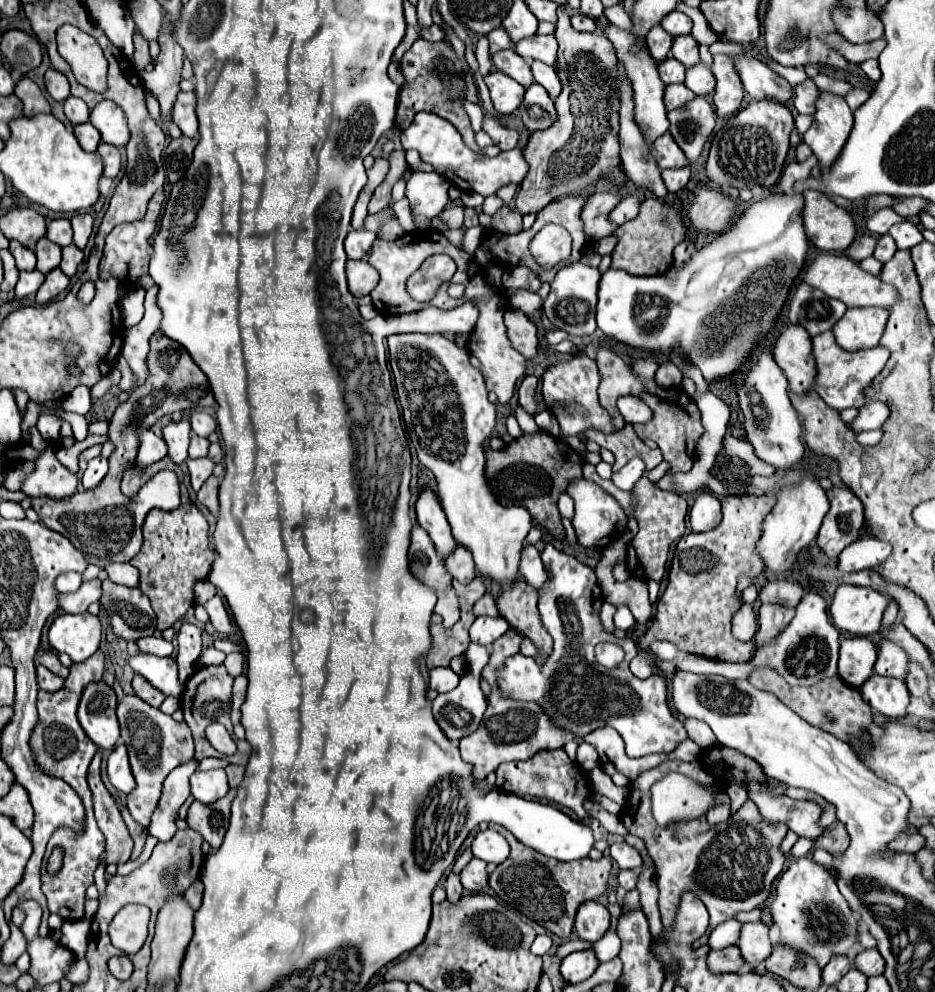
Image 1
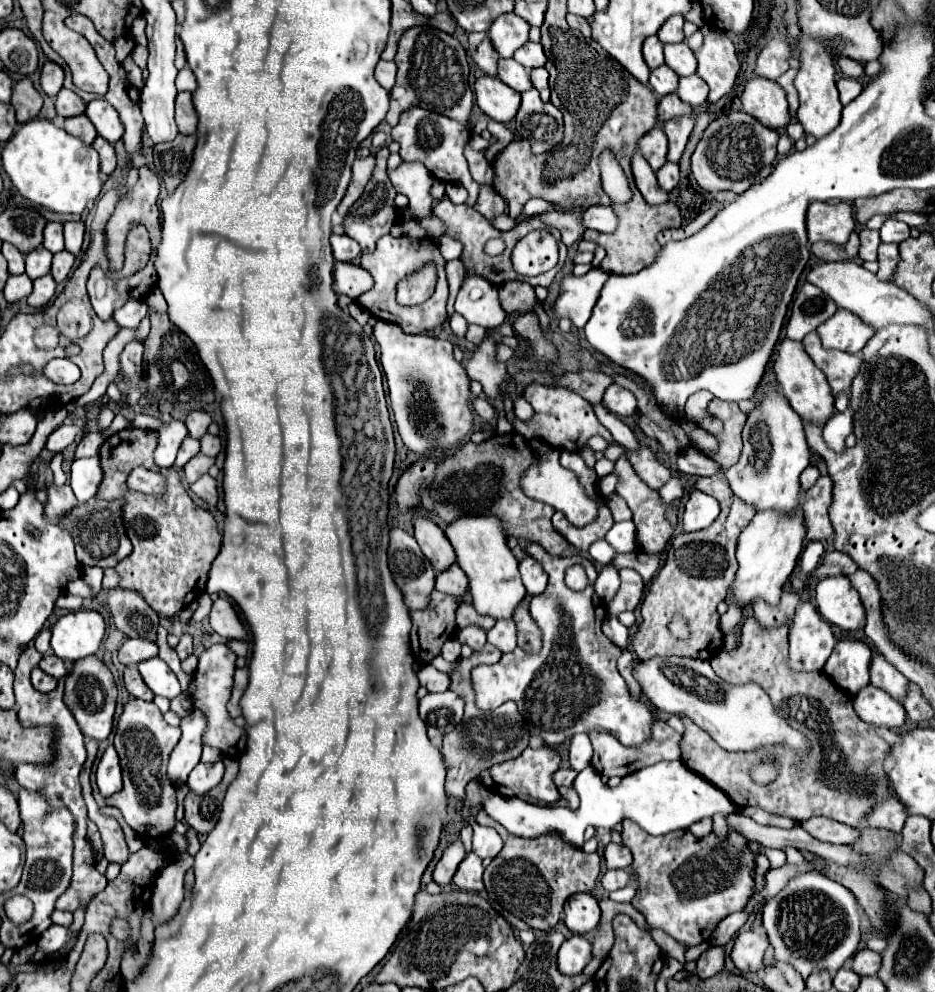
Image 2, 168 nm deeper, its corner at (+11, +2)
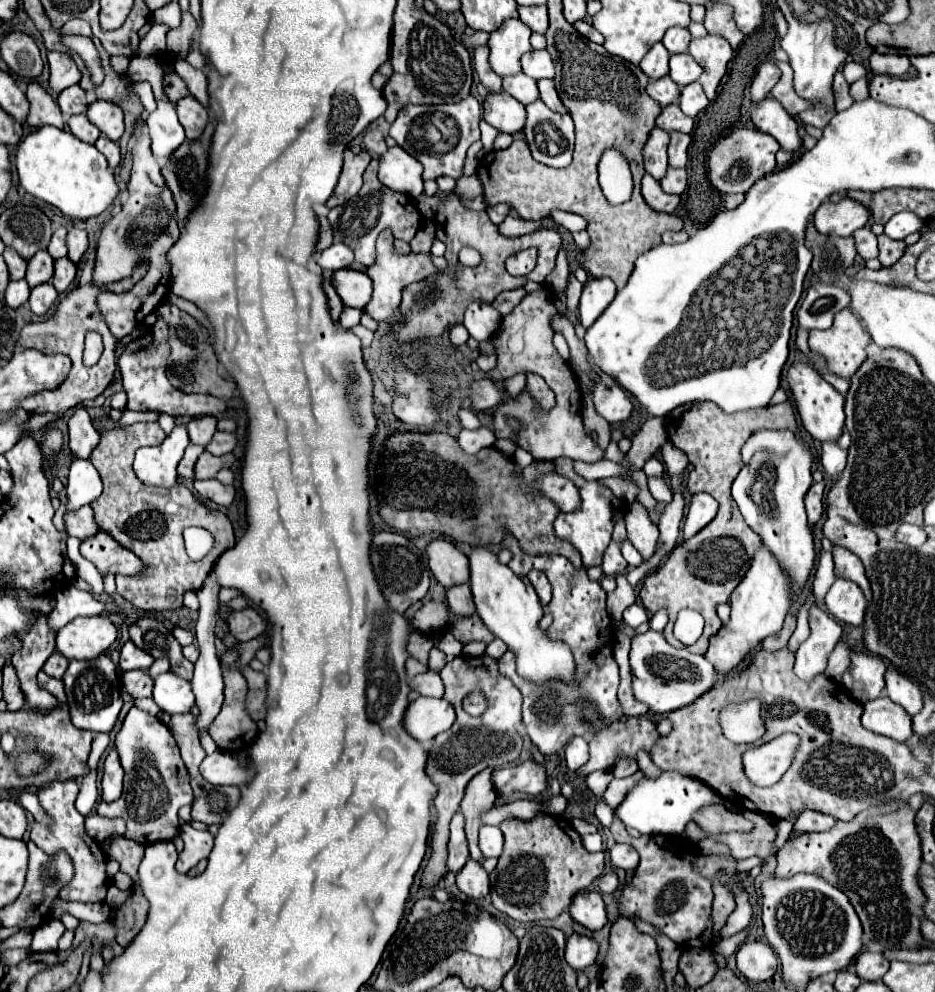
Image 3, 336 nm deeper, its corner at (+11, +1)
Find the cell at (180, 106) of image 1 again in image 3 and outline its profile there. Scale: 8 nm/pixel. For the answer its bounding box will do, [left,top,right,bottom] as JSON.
[177,96,207,140]

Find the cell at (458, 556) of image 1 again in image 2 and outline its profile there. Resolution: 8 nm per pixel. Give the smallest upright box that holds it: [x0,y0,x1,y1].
[435,563,467,597]

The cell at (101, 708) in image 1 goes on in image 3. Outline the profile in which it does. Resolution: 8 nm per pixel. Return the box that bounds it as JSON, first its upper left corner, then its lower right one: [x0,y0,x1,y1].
[63,654,123,732]

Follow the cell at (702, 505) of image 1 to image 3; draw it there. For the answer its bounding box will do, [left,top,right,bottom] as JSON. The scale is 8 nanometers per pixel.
[683,494,717,538]

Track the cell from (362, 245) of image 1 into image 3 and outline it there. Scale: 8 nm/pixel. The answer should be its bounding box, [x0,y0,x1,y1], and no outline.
[317,240,353,272]

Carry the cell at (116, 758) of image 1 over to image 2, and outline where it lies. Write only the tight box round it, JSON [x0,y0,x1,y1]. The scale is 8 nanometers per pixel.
[97,747,121,797]

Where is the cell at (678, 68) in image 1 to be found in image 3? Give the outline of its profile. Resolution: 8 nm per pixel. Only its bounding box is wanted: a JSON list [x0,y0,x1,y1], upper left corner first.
[647,76,679,106]

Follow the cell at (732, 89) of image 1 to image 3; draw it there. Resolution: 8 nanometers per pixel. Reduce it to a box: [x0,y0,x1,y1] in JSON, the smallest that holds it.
[689,34,733,102]

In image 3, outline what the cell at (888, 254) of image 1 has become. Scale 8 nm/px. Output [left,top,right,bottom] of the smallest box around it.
[853,226,877,260]

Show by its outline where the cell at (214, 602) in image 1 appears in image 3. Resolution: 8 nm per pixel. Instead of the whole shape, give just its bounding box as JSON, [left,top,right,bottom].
[227,608,267,642]

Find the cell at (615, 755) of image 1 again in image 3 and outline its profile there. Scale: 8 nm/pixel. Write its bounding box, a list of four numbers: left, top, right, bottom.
[581,716,661,776]

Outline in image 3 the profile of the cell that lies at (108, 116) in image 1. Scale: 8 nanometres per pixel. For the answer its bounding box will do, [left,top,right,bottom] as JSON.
[87,100,123,140]

